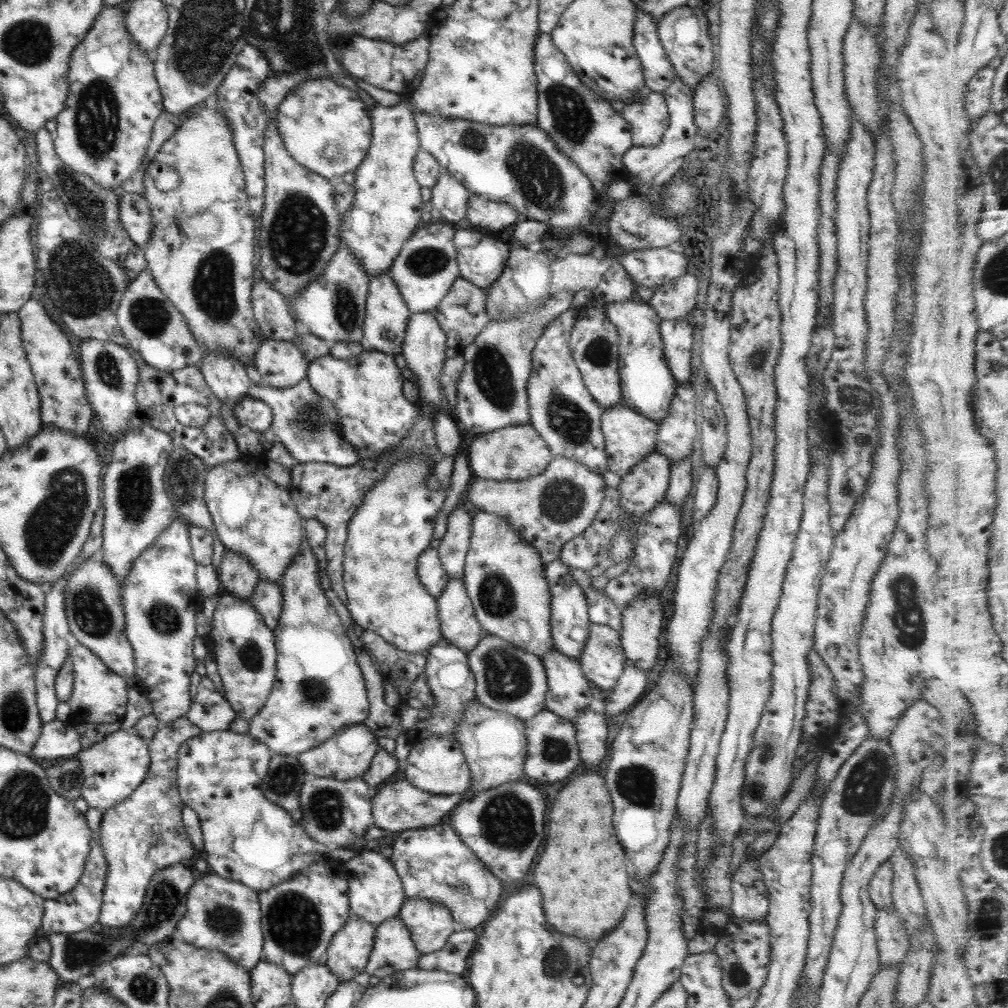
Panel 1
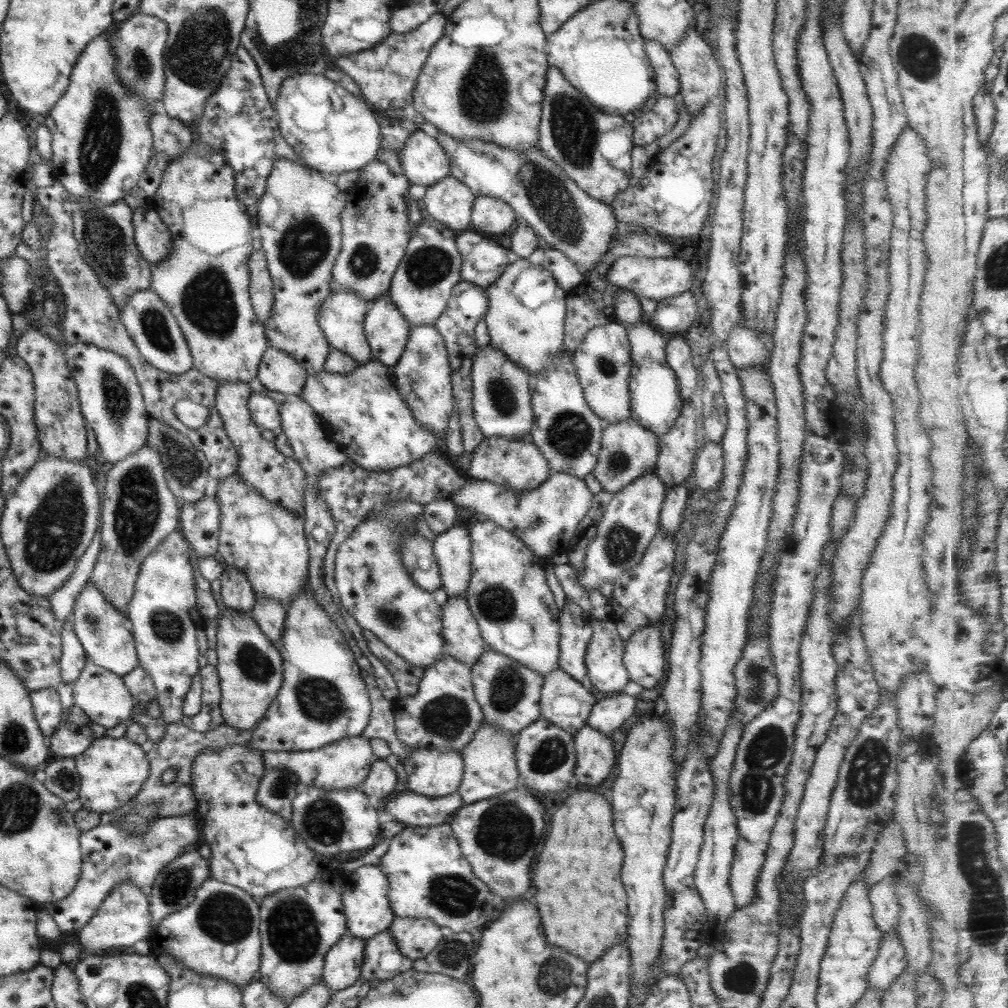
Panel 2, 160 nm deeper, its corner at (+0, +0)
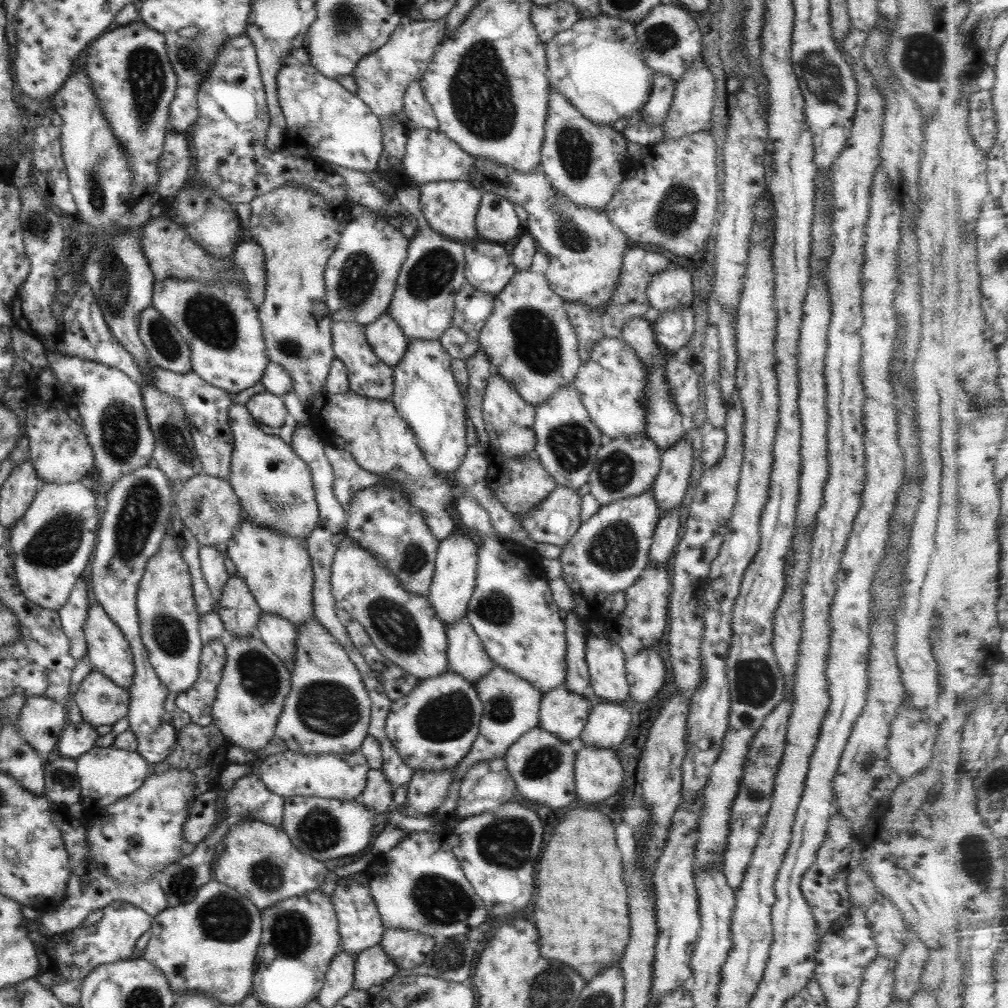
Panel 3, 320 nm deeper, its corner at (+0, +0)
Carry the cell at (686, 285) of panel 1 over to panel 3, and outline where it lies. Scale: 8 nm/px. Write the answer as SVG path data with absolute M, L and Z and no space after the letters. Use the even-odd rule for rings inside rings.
M691 307L662 312L652 323L657 345L670 356L686 347L693 337L695 312Z

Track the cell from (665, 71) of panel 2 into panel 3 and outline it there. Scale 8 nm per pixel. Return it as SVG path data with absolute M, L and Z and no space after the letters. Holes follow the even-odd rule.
M656 72L652 81L649 99L643 106L642 119L648 124L661 124L666 120L675 93L674 80L667 74Z

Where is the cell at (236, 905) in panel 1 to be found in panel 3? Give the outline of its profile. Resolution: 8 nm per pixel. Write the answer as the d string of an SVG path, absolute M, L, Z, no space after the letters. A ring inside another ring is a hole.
M213 879L198 888L194 900L153 916L152 936L142 957L162 971L176 997L205 994L226 1006L238 1006L253 985L261 913L249 898Z

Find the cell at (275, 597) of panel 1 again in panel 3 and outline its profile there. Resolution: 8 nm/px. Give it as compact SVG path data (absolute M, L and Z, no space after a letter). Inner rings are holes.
M264 612L260 615L256 632L280 660L291 668L295 665L297 626L277 614Z

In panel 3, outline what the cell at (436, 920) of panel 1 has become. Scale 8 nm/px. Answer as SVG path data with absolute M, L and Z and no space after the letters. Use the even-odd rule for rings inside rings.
M388 929L379 945L400 969L414 968L424 962L437 939L414 930Z

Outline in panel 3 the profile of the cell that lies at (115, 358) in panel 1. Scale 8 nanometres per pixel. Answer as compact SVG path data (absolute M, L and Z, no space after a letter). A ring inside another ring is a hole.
M49 336L37 339L43 346L47 366L59 381L67 402L79 410L81 425L94 454L93 466L105 484L110 488L121 476L148 466L155 436L148 422L141 387L116 368L56 351Z

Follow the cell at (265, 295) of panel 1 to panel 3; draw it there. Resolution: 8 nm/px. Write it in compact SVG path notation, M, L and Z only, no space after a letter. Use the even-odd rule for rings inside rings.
M250 238L237 242L233 259L239 273L247 280L248 296L256 310L263 305L266 290L265 254L261 246Z

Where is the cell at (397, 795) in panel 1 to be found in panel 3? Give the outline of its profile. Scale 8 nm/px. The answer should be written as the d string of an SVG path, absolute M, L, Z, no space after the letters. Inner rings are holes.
M493 663L490 672L482 680L479 680L474 687L483 704L483 715L479 724L478 736L472 743L468 754L457 764L451 782L452 786L444 803L430 815L430 817L436 818L436 822L446 824L446 826L460 821L458 815L456 815L456 806L458 806L456 800L459 798L461 780L466 771L477 762L489 758L503 758L508 747L512 746L513 742L516 742L532 727L539 726L539 708L542 694L527 680L510 670L506 670L503 666Z

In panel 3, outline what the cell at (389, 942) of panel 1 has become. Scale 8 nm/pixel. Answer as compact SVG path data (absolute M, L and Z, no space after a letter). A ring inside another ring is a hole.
M376 944L355 955L353 988L371 991L375 985L380 986L400 970L384 951Z

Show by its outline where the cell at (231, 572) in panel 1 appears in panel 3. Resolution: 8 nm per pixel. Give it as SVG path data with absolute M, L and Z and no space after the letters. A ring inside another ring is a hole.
M237 574L230 575L222 588L218 607L223 627L231 636L252 634L256 631L261 613L261 608L249 592L244 579Z

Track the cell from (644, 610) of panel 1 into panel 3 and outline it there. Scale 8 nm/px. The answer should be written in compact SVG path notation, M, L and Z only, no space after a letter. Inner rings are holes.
M649 646L635 656L626 656L629 702L648 702L664 686L666 669L656 647Z

